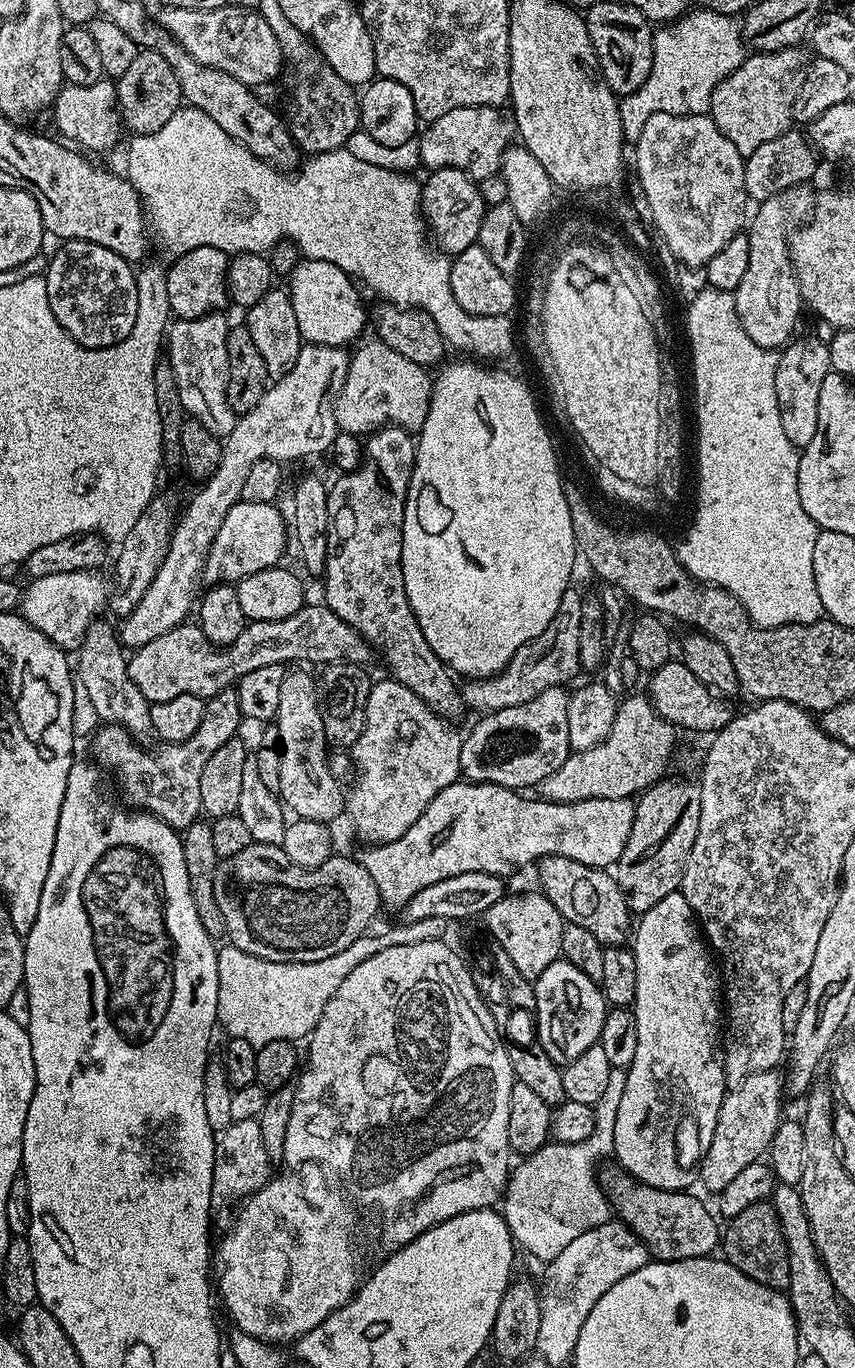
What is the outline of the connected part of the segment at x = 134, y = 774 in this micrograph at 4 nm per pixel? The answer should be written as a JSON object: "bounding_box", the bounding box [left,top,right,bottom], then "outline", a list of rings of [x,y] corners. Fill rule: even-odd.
{"bounding_box":[91,687,242,832],"outline":[[[235,687],[223,688],[217,696],[211,696],[205,701],[202,722],[190,738],[184,743],[159,745],[158,749],[148,751],[125,730],[116,724],[101,725],[91,737],[92,752],[99,767],[107,773],[112,772],[118,782],[118,792],[123,803],[131,809],[150,813],[158,817],[176,831],[182,832],[193,822],[199,819],[202,812],[201,806],[201,778],[202,769],[206,766],[207,759],[214,754],[215,750],[224,746],[229,740],[235,739],[240,724],[242,725],[241,710],[238,709],[238,698]]]}

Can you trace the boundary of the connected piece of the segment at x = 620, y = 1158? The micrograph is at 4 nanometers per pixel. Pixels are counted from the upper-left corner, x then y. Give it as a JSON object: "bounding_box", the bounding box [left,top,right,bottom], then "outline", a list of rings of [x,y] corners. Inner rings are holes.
{"bounding_box":[611,892,726,1191],"outline":[[[683,892],[666,894],[658,906],[650,906],[650,910],[643,912],[639,920],[640,925],[635,925],[634,939],[630,944],[638,966],[634,1005],[638,1048],[634,1050],[632,1064],[626,1069],[626,1090],[622,1090],[618,1118],[614,1118],[611,1155],[616,1156],[615,1163],[637,1183],[666,1191],[688,1190],[692,1188],[694,1173],[714,1138],[718,1110],[726,1095],[724,1062],[718,1051],[718,1032],[716,1036],[716,1028],[712,1025],[722,1016],[722,1004],[718,999],[722,972]]]}

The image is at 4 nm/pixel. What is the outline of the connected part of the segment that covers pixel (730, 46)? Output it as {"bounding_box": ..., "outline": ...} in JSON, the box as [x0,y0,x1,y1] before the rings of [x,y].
{"bounding_box":[620,7,746,142],"outline":[[[697,7],[689,11],[675,22],[669,22],[655,29],[652,38],[652,65],[650,74],[634,94],[620,100],[620,117],[624,139],[634,142],[642,134],[642,126],[646,126],[646,118],[654,114],[678,114],[679,116],[703,116],[708,112],[712,95],[718,85],[723,82],[746,59],[746,41],[742,28],[733,17],[718,14],[709,8]]]}

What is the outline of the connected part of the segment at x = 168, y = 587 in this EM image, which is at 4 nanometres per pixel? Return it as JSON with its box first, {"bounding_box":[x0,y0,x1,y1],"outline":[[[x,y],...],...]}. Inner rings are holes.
{"bounding_box":[118,343,349,649],"outline":[[[305,343],[298,354],[298,362],[294,362],[294,370],[269,383],[258,406],[243,413],[234,430],[223,437],[221,460],[212,475],[197,487],[200,489],[193,494],[192,501],[183,505],[172,530],[168,553],[162,566],[158,566],[158,574],[154,574],[154,582],[150,582],[146,594],[142,594],[132,613],[119,621],[118,637],[125,649],[146,646],[146,642],[154,642],[154,638],[166,634],[166,630],[174,630],[189,619],[188,611],[191,608],[193,611],[198,596],[196,580],[198,584],[208,551],[218,534],[218,526],[222,526],[226,514],[230,514],[230,506],[241,500],[242,482],[246,482],[246,473],[254,462],[300,460],[303,456],[316,456],[331,449],[338,429],[330,393],[342,386],[348,373],[349,359],[347,347]]]}

